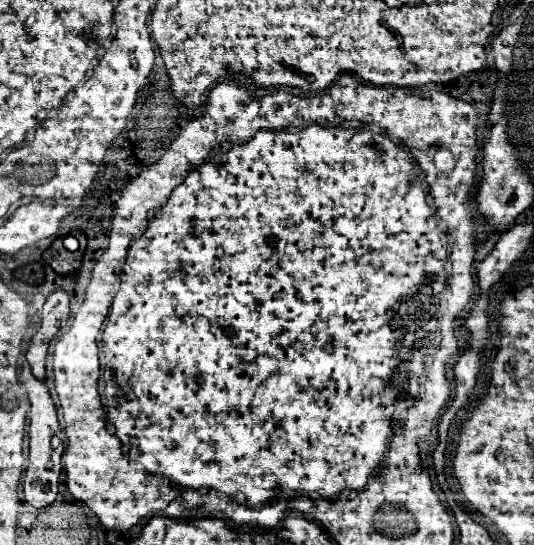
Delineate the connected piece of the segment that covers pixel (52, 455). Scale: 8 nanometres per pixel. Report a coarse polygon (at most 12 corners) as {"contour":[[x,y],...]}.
{"contour":[[28,364],[20,380],[30,404],[30,466],[24,498],[56,500],[62,472],[56,404]]}

